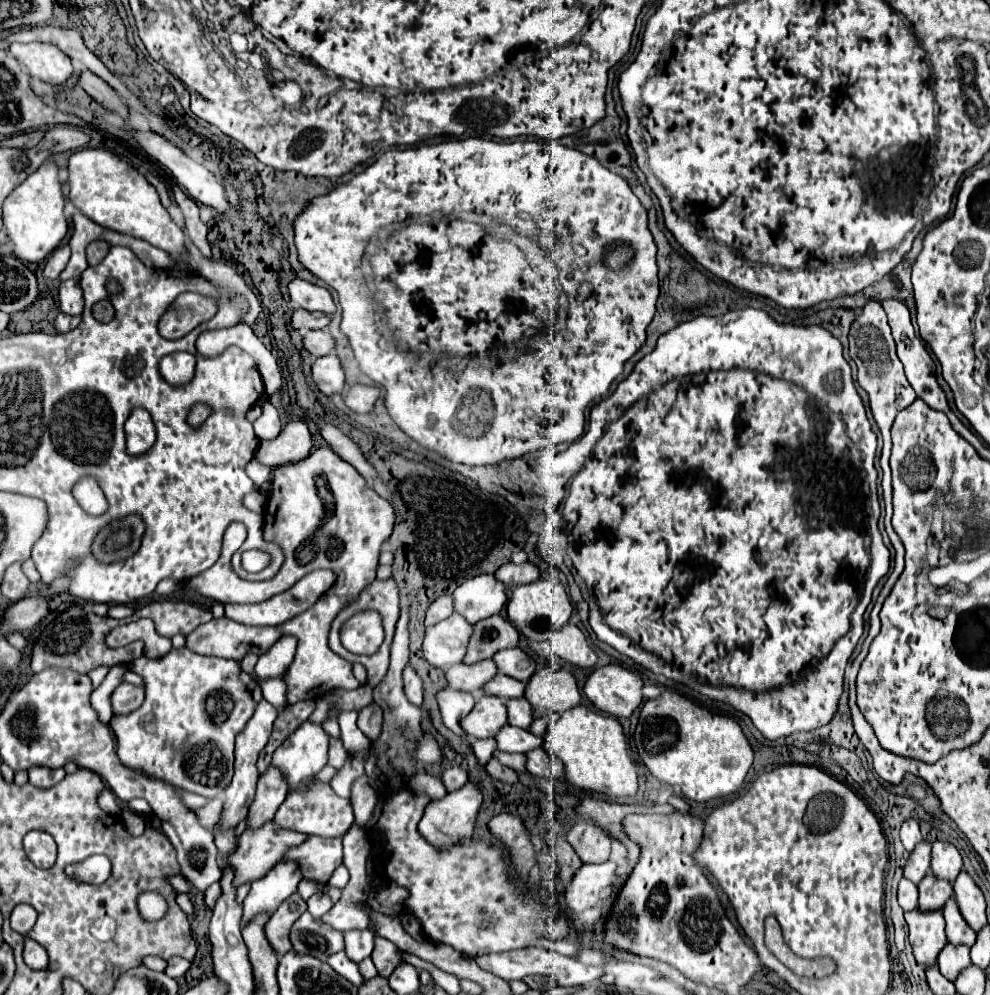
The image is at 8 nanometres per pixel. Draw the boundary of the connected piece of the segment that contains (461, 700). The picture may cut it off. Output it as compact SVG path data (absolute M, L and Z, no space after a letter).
M444 688L436 694L436 702L438 702L440 716L442 716L442 722L446 724L446 728L450 728L452 732L464 736L464 732L460 728L460 720L476 704L474 696L470 692L456 692L452 688Z

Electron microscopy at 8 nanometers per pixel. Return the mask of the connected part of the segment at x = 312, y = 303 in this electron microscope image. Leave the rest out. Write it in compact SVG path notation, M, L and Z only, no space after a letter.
M296 278L288 284L288 294L290 294L290 300L294 306L304 308L308 312L324 312L324 314L336 312L330 292L322 286L316 286L306 280Z

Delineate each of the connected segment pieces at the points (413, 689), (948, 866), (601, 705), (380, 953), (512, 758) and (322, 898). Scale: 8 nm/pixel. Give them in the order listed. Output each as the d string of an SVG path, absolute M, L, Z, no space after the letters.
M412 666L404 668L404 692L412 704L422 706L422 680L418 678Z
M934 842L932 844L932 872L940 880L948 880L950 884L962 870L962 856L960 852L948 842Z
M618 664L596 668L586 684L584 694L604 714L628 718L642 702L642 680Z
M374 936L374 952L372 952L372 962L378 970L378 976L382 978L388 978L392 974L392 970L402 962L402 956L400 956L400 950L386 938L382 936Z
M494 748L492 756L498 758L504 766L510 766L516 772L526 772L526 768L524 768L524 756L522 754L508 754L508 752L500 752L498 748Z
M316 892L310 900L308 900L308 912L314 916L314 918L322 918L328 910L332 908L332 900L326 892Z

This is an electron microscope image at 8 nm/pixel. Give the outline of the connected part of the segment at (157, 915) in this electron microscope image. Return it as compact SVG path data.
M144 892L144 894L140 894L138 908L140 908L140 914L146 920L152 920L152 922L154 920L160 920L166 914L166 902L156 892Z

